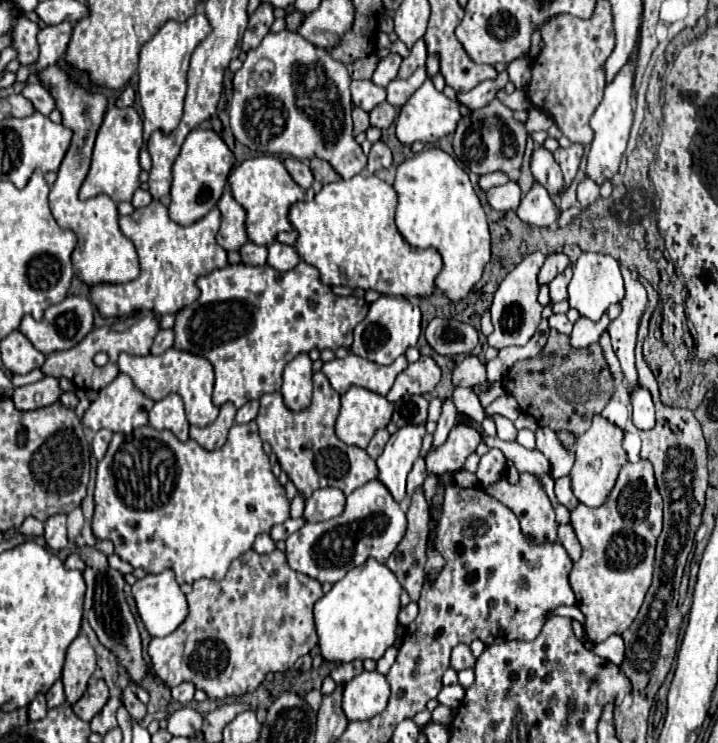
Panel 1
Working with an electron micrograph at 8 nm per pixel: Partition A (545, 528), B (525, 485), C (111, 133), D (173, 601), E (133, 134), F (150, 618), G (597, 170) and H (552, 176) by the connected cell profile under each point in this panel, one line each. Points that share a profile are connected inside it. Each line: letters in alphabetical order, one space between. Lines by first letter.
A B
C E
D F
G
H

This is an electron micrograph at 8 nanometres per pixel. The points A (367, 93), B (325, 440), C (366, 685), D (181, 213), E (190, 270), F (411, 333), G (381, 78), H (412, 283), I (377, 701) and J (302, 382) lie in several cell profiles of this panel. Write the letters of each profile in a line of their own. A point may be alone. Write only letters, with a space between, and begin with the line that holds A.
A
B
C I
D
E
F
G
H
J

